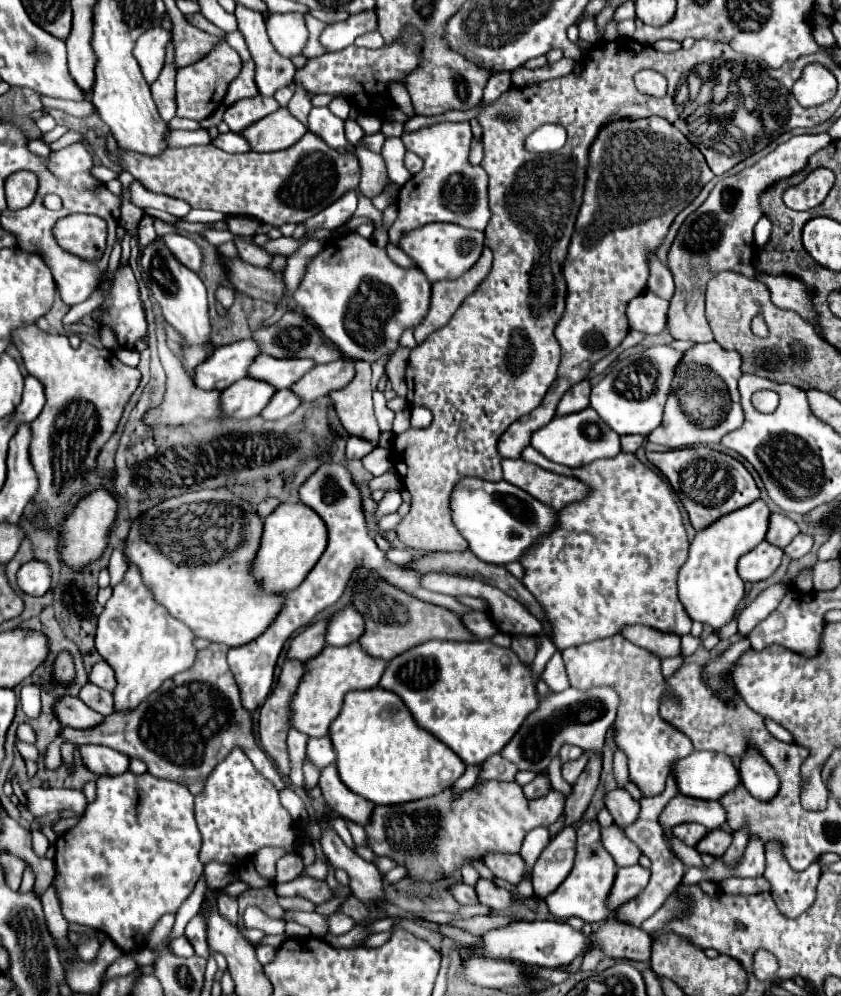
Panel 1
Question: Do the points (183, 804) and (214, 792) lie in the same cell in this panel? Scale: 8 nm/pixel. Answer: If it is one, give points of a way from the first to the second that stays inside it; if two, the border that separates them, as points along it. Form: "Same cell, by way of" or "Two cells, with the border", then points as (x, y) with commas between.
Two cells, with the border (195, 797), (194, 814), (198, 830), (202, 835), (199, 859), (205, 865)

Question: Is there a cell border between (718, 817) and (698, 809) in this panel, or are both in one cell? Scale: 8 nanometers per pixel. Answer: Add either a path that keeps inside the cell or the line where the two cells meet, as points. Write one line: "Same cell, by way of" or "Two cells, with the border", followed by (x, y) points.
Same cell, by way of (708, 816)

